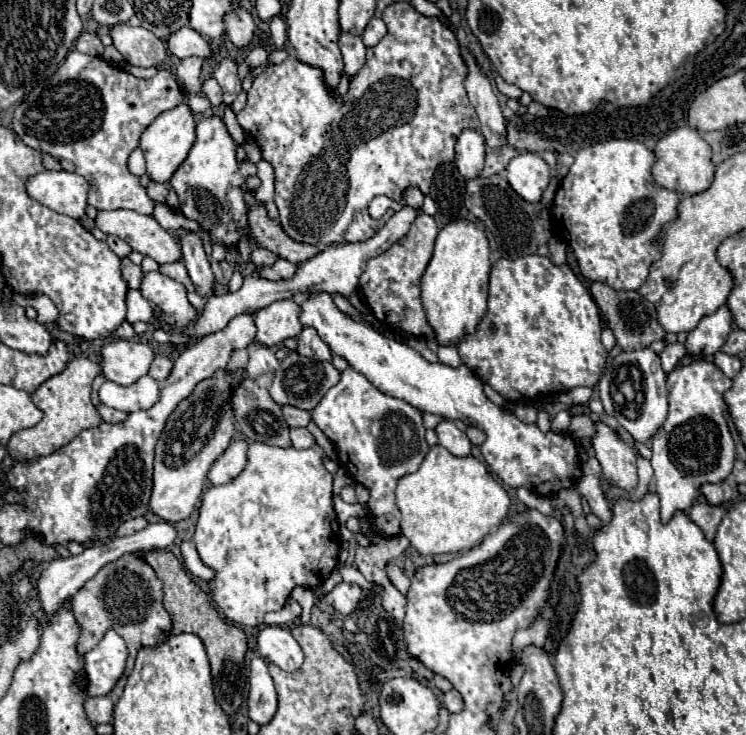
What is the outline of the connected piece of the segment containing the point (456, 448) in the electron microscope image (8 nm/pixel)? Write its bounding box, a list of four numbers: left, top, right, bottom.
[435,420,471,456]

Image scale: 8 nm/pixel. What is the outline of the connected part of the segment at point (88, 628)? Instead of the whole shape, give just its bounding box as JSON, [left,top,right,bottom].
[71,554,171,702]

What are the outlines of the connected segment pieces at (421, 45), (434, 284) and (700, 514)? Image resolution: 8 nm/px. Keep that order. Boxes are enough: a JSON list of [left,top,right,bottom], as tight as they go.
[[237,2,479,246],[421,220,489,346],[687,502,725,540]]

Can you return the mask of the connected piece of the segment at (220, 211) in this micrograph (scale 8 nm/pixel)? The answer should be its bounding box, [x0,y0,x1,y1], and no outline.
[169,116,257,244]

